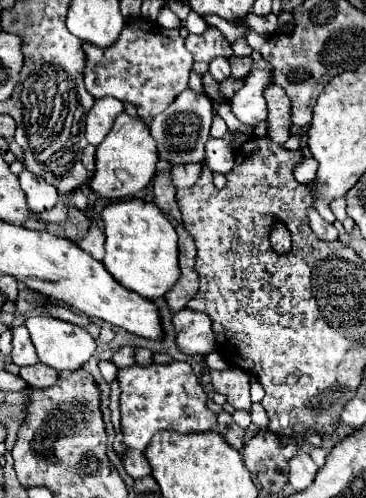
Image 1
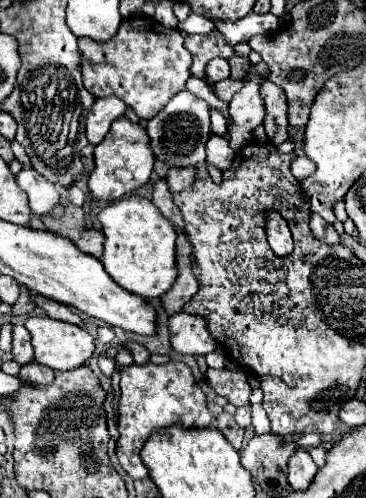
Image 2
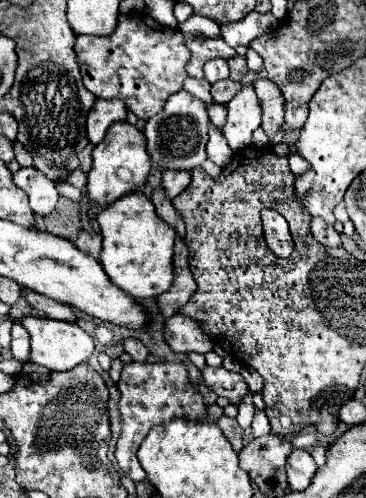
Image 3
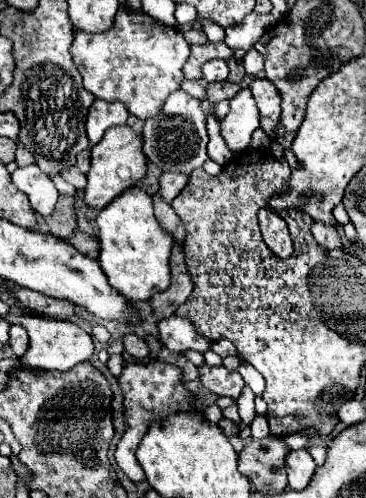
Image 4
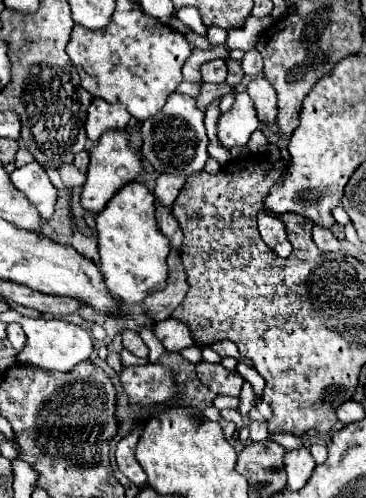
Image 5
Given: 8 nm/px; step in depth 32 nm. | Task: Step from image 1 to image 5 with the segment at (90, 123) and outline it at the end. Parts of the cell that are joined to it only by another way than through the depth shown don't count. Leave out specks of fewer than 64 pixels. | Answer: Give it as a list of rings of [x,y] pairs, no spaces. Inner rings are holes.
[[[92,98],[92,104],[88,108],[86,118],[86,134],[92,142],[98,142],[98,138],[108,130],[126,130],[128,128],[130,114],[120,104],[108,104],[100,98]]]

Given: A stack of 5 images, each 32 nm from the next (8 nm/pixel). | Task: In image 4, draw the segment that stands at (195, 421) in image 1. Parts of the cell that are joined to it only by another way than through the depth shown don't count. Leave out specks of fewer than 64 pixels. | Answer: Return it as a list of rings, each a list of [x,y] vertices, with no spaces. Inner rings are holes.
[[[148,362],[148,364],[128,364],[124,366],[122,374],[120,374],[120,386],[124,390],[124,406],[126,406],[126,430],[118,442],[118,448],[116,448],[116,462],[120,466],[120,470],[132,480],[132,482],[144,482],[146,476],[144,476],[144,470],[142,466],[138,464],[134,452],[142,440],[142,436],[146,434],[150,422],[158,420],[158,418],[164,418],[164,416],[170,416],[172,412],[178,412],[178,410],[192,410],[192,400],[188,396],[188,392],[182,388],[182,372],[176,368],[176,366],[170,366],[170,364],[164,364],[164,362]]]

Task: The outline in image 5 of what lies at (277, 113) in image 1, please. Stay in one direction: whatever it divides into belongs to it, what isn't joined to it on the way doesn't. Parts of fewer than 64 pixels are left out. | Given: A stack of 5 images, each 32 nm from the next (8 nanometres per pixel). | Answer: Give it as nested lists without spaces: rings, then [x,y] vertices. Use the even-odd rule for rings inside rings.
[[[254,78],[246,86],[246,92],[254,102],[258,118],[262,122],[274,122],[274,118],[276,118],[276,92],[274,92],[272,84],[266,78]]]

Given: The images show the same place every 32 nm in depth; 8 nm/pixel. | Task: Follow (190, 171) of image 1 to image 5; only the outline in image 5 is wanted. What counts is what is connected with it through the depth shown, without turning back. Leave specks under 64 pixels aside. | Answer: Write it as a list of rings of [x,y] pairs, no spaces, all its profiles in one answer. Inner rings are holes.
[[[160,174],[156,178],[156,188],[154,188],[154,196],[158,198],[158,202],[166,208],[172,208],[174,200],[178,198],[180,190],[184,186],[184,178],[180,176],[172,176],[172,174]]]

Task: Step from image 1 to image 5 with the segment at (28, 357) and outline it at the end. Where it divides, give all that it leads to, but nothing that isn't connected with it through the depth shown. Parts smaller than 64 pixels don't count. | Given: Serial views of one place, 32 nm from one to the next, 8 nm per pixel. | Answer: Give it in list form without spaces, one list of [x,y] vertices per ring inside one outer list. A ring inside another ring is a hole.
[[[14,322],[14,324],[8,324],[6,332],[8,332],[8,340],[12,342],[12,346],[14,346],[16,350],[22,350],[22,346],[24,346],[24,342],[26,342],[22,326],[20,326],[20,324],[16,324],[16,322]]]

